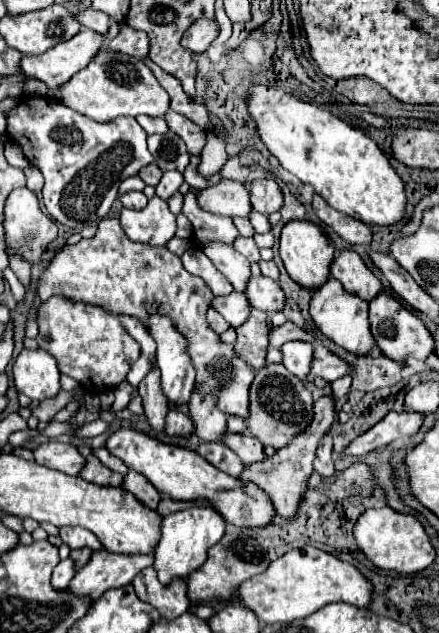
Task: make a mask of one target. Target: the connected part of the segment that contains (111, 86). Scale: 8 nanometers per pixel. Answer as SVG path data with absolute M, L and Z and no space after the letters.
M104 43L100 53L94 55L94 61L86 65L86 69L74 73L66 85L58 89L50 89L48 97L62 101L62 105L92 117L94 121L106 123L120 115L150 115L150 117L164 117L170 105L168 93L158 85L154 73L144 65L142 59L124 55L124 53L110 53L108 45Z

